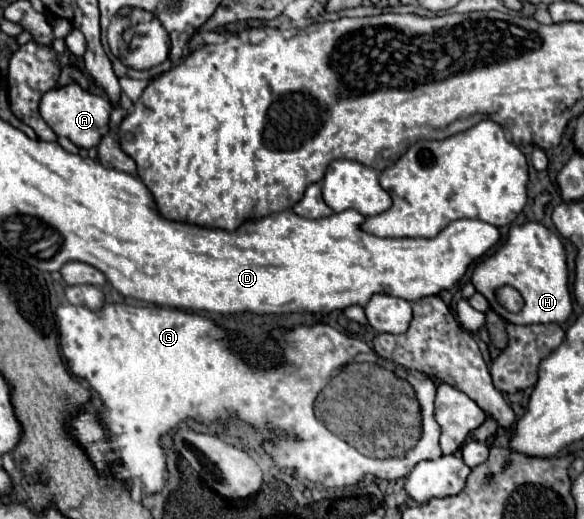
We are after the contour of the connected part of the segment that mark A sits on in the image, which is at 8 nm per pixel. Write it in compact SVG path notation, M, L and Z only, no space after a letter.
M69 83L57 89L47 91L39 103L41 117L45 123L61 137L67 137L81 149L95 147L99 139L109 131L109 113L111 113L111 103L105 97L91 95L85 89L79 87L79 83Z

